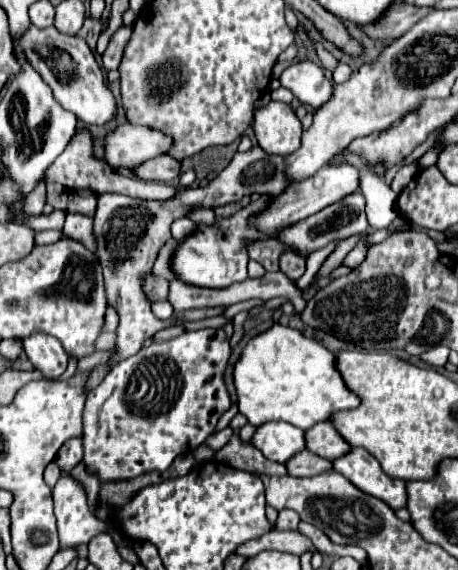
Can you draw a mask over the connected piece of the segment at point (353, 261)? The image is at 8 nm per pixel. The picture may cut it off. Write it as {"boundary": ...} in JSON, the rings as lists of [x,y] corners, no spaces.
{"boundary":[[[362,238],[362,240],[358,242],[358,246],[344,258],[344,264],[346,264],[350,270],[356,270],[356,268],[364,262],[364,258],[366,258],[366,238]]]}

